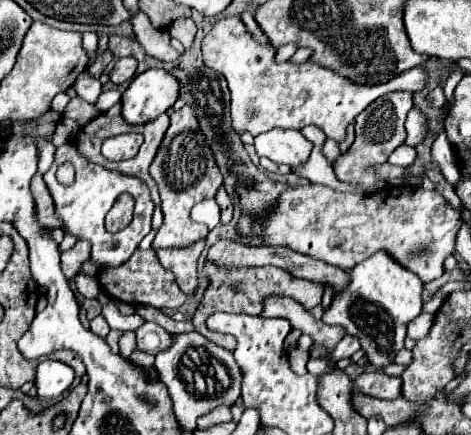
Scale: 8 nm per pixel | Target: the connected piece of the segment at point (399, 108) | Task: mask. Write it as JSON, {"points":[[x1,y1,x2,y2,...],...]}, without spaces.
{"points":[[390,92,390,96,382,96,382,100,374,100,366,112,360,112,356,116,356,138,348,152,344,152,334,162,334,172,340,182,360,186,364,190,370,190,376,184,388,184,390,180,382,180,376,172,376,168,384,162,388,162,388,156,406,140,406,114,412,108,412,94,410,92]]}

